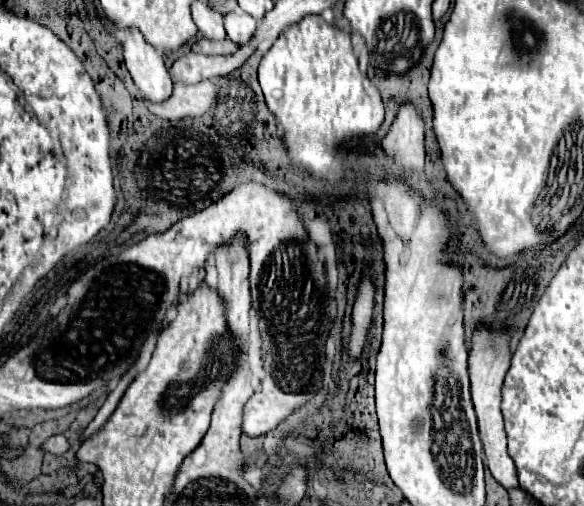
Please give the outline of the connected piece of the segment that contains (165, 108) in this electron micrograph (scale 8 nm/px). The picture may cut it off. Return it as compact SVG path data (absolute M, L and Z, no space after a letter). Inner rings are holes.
M202 80L200 84L174 82L170 100L164 100L160 104L152 104L144 100L144 104L152 114L172 120L172 118L186 118L186 116L202 116L216 102L216 96L218 90L210 80Z

